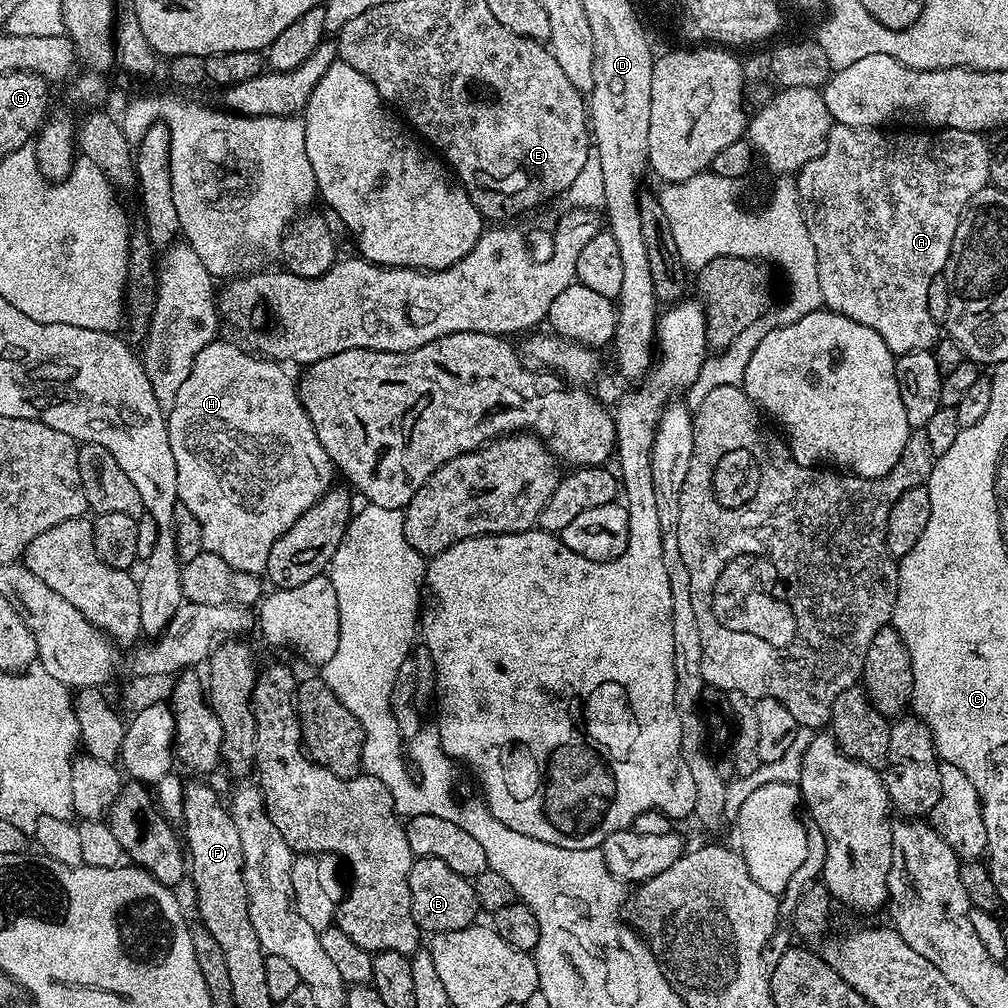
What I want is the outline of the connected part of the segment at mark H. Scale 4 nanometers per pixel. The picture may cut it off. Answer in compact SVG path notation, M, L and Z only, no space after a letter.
M216 339L205 343L204 348L198 350L194 366L190 366L190 374L186 374L186 382L178 386L174 406L166 412L170 451L174 453L174 466L178 466L178 501L186 506L186 510L190 510L190 514L194 514L194 518L198 518L198 526L202 526L205 552L218 554L218 558L230 562L234 570L260 574L264 572L266 558L270 558L270 546L274 546L274 542L278 542L278 538L282 538L282 534L286 534L286 530L294 526L296 519L306 514L306 510L310 510L310 506L314 506L333 487L334 465L326 450L322 450L322 442L318 442L318 434L306 410L300 405L298 384L294 376L292 380L291 374L287 372L289 369L283 363L263 355L251 356L248 352L240 352L236 344L223 344L220 340L214 340Z

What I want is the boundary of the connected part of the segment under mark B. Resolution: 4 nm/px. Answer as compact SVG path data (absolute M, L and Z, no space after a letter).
M417 856L410 866L410 906L414 922L428 934L462 930L477 923L476 912L481 911L476 891L469 877L458 874L438 858Z

